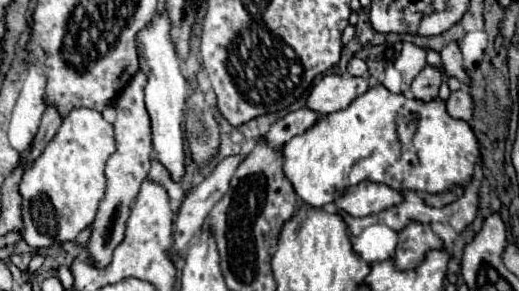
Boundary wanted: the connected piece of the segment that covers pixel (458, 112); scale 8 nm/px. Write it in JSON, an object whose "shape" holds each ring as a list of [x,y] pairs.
{"shape":[[[461,88],[457,92],[451,92],[449,98],[445,100],[445,106],[447,106],[447,112],[453,118],[461,118],[465,122],[471,122],[471,116],[473,116],[473,100],[471,100],[471,94],[465,88]]]}

